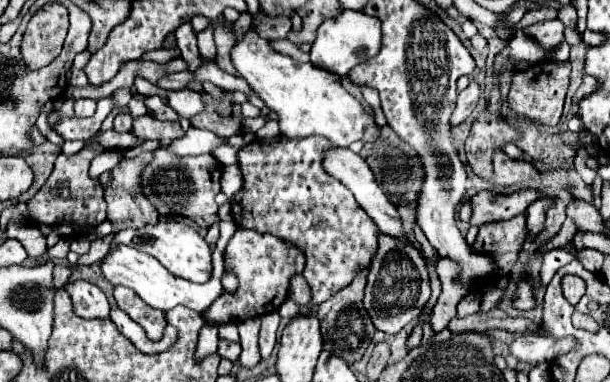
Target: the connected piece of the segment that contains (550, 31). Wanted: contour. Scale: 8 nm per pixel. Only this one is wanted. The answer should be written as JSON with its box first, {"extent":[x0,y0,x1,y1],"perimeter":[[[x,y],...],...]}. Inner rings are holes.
{"extent":[526,19,564,49],"perimeter":[[[552,19],[552,21],[542,21],[540,25],[528,27],[526,29],[528,35],[532,35],[534,39],[538,39],[546,49],[556,49],[560,45],[560,41],[564,39],[564,25],[560,19]]]}

